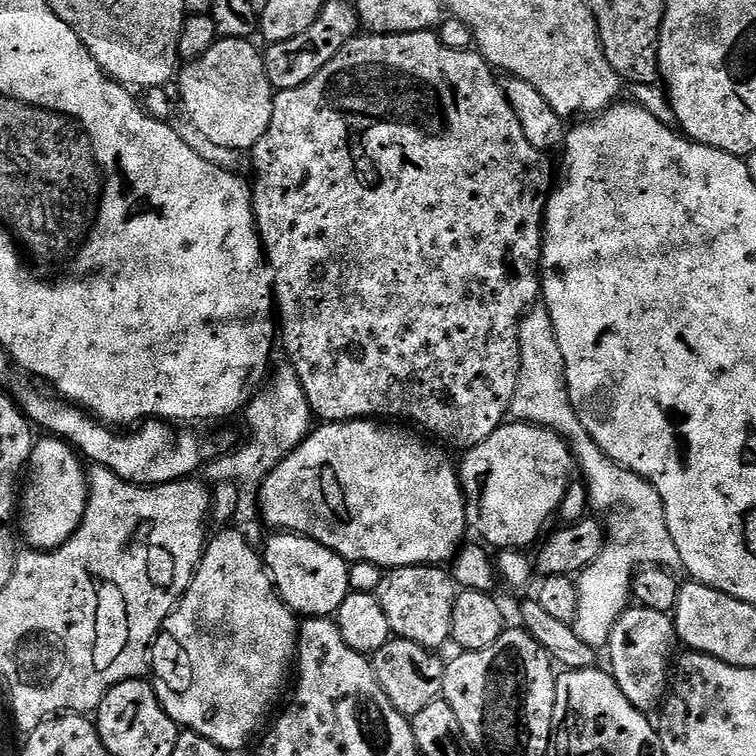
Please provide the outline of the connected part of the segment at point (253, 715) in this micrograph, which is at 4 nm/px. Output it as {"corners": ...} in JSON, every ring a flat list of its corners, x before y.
{"corners":[[220,530,216,537,207,541,204,554,200,558,200,565,196,568,196,573,192,575,190,586,185,590,180,598,180,603,172,609,170,615,164,619,162,629,163,635,169,636,168,644,172,648,153,647,150,653,150,668,156,676,169,688,172,693,169,694,168,700,163,701,166,714,170,714,170,718,176,721,181,729,189,732,197,732,206,738,210,738,210,742,217,744,219,748,223,748,225,753,232,754,239,748,244,748,248,744,248,739,259,733,265,727,264,719,268,715,273,715,272,707,280,700,280,695,284,692,284,687,288,684,288,675,293,675,294,665,298,660,298,645,300,643,300,629,298,627,297,613,293,612,283,600,280,599,279,592,276,591,276,585,273,584,271,576,268,575,268,569,264,567,264,562,259,551,252,549,252,544,240,532,228,532,232,530]]}

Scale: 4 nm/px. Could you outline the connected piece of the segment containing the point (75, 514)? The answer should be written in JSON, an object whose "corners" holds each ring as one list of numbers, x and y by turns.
{"corners":[[37,439,32,445,32,453,26,469,26,483,23,485,22,495,18,500,18,528,22,536,22,531,24,531,24,536,28,539,27,547,32,550,51,550,68,543,68,539,79,530,81,524,84,523,85,516,90,512,90,508,88,508,88,476,84,473,86,464,80,453,67,440,44,439,48,440]]}

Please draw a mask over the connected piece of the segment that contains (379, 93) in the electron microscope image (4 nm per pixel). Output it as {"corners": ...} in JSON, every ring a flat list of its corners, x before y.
{"corners":[[435,31,394,34,393,36,357,34,342,46,342,50,332,61,318,70,304,85,298,86,296,89,277,91,273,95,274,110,270,118,270,126,250,152,253,160,252,168,256,171,256,184,254,180,251,185,252,209,256,215,256,227,260,230,261,243,266,249,267,263,274,273,274,302,278,307,279,321,282,323,282,344,288,347,289,354,287,355,297,368,301,386,304,387,313,417,317,421,342,424,346,420,397,416,400,419,397,421,413,420,417,424,415,427,417,429,425,428,425,430,420,430,427,433,429,437,437,436,437,438,432,438,437,441,445,440,445,442,440,442,445,445,453,444,454,447,460,448,459,450,467,450,486,442,486,438,490,438,490,434,494,434,494,430,498,430,500,425,505,423,512,407,514,390,518,386,518,374,520,373,520,322,529,308,533,307,542,296,544,212,548,208,548,198,552,195,554,179,552,180,552,168,548,165,549,157,545,153,534,150,534,146,530,146,530,141,526,139,526,133,522,130,522,122,518,122,518,114,514,114,514,110,510,110,510,102,504,93,503,83,499,79,496,81,495,75,497,73,493,66,480,55,479,51,450,50,450,46,443,44]]}

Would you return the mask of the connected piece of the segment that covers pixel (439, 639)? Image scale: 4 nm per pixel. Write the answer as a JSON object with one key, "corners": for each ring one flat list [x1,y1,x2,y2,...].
{"corners":[[415,564,412,568,394,568,383,573,380,580,378,599,382,610,386,610,386,620,393,633,401,640,409,640,423,648,440,650,444,643,452,640,452,619,454,602,458,595,458,585,443,567]]}

